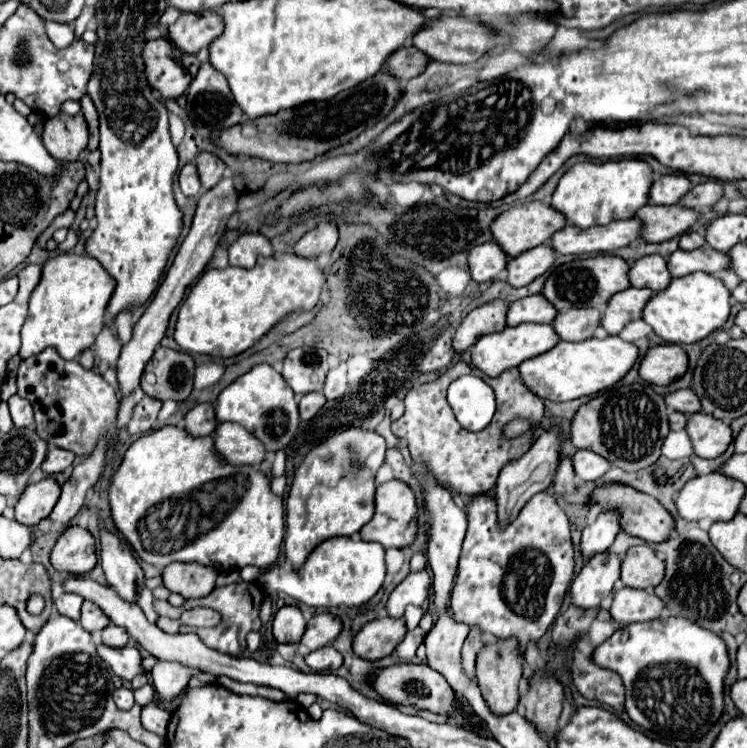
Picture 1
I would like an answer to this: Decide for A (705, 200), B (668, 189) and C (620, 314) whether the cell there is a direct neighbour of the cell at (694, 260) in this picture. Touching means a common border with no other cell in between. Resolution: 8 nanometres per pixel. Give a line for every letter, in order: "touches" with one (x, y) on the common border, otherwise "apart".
A: apart
B: apart
C: apart

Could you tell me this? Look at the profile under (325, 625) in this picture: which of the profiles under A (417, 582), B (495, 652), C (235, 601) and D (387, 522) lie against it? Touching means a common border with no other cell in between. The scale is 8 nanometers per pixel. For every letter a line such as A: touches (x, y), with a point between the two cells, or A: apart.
A: apart
B: apart
C: apart
D: apart

